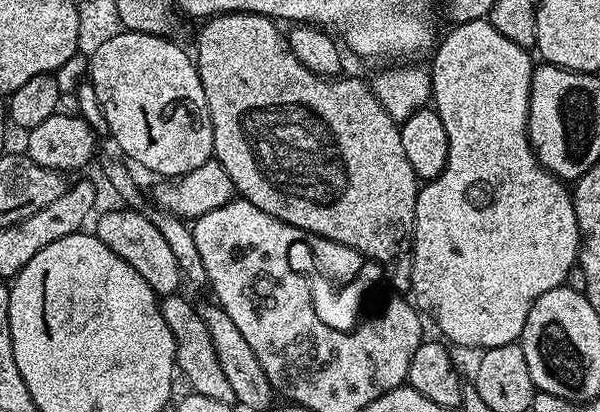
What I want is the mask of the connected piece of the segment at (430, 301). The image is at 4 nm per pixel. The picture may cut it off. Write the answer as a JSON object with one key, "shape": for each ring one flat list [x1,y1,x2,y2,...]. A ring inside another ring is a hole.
{"shape":[[481,18,471,22,460,22,449,27,446,35,441,35,436,49,433,51,434,63,428,66,432,102,438,111,440,120,444,120,444,132,448,132,448,160,444,164,444,172,440,176,429,179,419,189,416,200,416,216,414,217,414,236,412,253,409,255,408,290,411,290,417,309,427,319,430,318,442,329,441,337,447,343,455,342,458,346,478,346,482,350,496,348,500,344,518,342,522,337,522,329,528,320,528,312,544,292,552,292,557,286,567,281,570,269,575,269,582,237,576,224,576,208,572,190,563,179,557,178,551,170,545,170,538,163,534,149,530,146,528,136,528,108,530,107,530,89,536,65,530,59,531,51,520,44,512,44,508,36,500,36,496,28,492,28,489,20]]}

